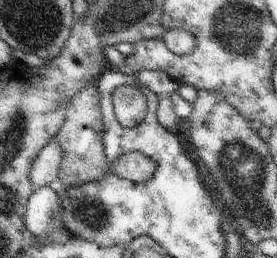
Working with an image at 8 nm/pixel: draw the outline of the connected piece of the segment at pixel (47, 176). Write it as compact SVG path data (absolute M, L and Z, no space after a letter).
M55 139L43 147L34 159L30 171L30 180L35 189L49 186L49 183L53 183L57 179L63 154L62 147Z

